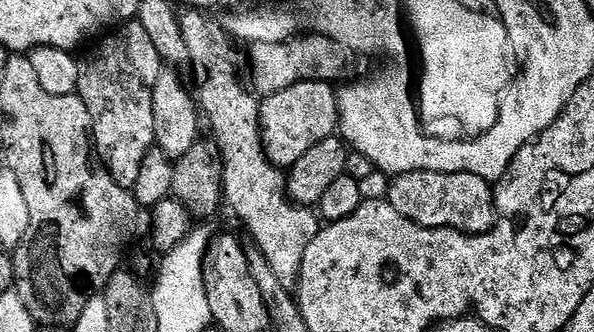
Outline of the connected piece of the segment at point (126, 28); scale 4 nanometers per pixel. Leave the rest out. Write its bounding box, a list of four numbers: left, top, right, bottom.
[76,22,164,190]

